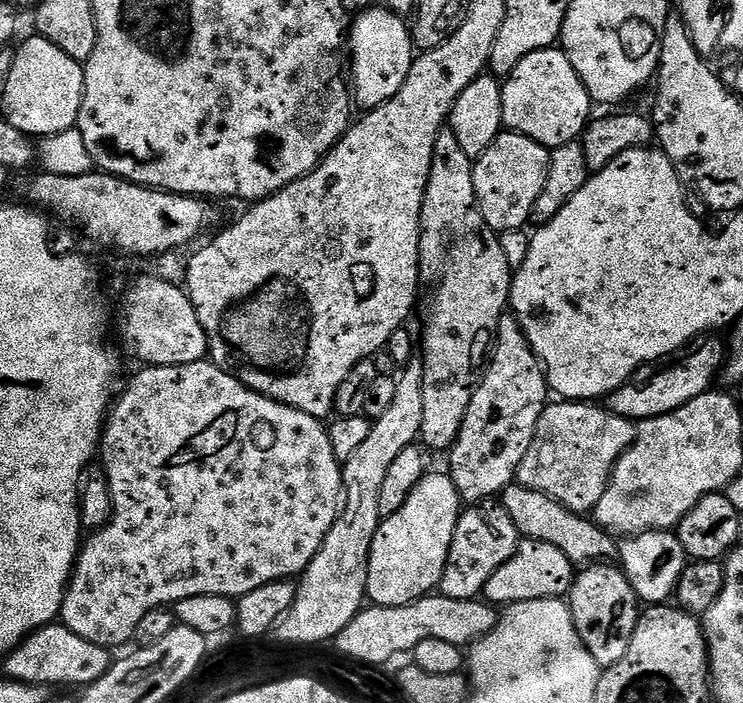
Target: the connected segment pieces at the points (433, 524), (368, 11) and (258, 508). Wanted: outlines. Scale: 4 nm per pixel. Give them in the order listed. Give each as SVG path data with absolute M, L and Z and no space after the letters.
M429 471L422 482L414 486L402 510L381 519L370 546L368 563L367 599L377 608L406 606L440 587L450 542L462 511L462 501L451 475L441 472Z
M387 6L366 8L351 21L346 44L350 52L352 48L350 80L354 85L355 103L359 107L361 104L361 109L371 110L392 100L402 90L402 82L406 82L414 59L412 34L405 17Z
M207 359L199 360L193 364L179 364L178 366L144 366L139 370L141 372L129 382L128 389L126 389L121 396L119 393L119 395L115 397L98 445L98 460L106 474L108 485L110 486L110 494L112 495L112 517L108 519L106 527L95 529L95 531L89 535L92 537L90 537L89 540L87 537L87 539L81 543L80 553L76 556L76 567L72 569L72 576L68 580L68 588L64 592L62 610L59 614L59 619L62 621L64 627L68 628L74 634L78 634L78 638L86 638L86 642L94 642L98 646L109 650L117 650L116 648L122 647L127 640L131 641L136 635L138 621L142 619L144 615L150 614L150 610L154 610L155 608L175 606L186 598L194 598L195 596L230 596L239 598L250 594L250 590L258 590L258 586L262 586L263 584L269 584L275 580L299 577L308 569L310 562L314 562L314 558L318 554L322 542L326 542L326 534L330 534L330 526L334 526L336 517L340 515L342 493L344 491L342 462L334 454L334 446L330 446L327 427L325 427L317 417L306 414L297 408L279 404L276 400L264 396L261 392L255 392L252 388L245 386L235 374L232 372L223 372L217 364L213 364Z

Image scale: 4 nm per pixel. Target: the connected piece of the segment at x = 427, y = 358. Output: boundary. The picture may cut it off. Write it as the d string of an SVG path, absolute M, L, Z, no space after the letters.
M445 126L434 142L434 158L430 162L430 178L426 182L420 219L420 275L425 285L433 284L432 293L428 296L428 317L424 320L424 341L418 344L419 351L420 348L424 351L424 409L419 439L425 449L433 448L443 453L451 449L452 443L460 436L470 398L474 398L486 371L486 361L494 347L498 322L509 311L514 264L508 261L500 240L497 233L486 227L476 207L473 157L462 150L452 127Z

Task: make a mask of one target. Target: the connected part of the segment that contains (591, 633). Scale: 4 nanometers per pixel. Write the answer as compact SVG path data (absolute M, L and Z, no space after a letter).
M597 562L581 567L575 573L566 603L572 611L574 626L586 650L594 654L594 662L598 662L601 669L614 666L614 662L622 662L626 650L630 650L630 638L634 638L642 611L642 605L636 599L624 571L612 562Z

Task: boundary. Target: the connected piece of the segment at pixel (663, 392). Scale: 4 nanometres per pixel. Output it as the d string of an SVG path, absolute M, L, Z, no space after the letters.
M704 338L693 343L684 354L688 356L681 355L679 358L660 366L665 366L665 368L657 367L655 369L657 372L649 380L644 380L641 384L636 384L637 382L622 384L618 391L607 397L606 407L608 411L627 420L639 422L658 418L662 414L670 414L674 410L686 406L686 402L690 402L709 391L715 385L712 383L718 380L724 367L726 344L723 339L708 339L712 338Z

